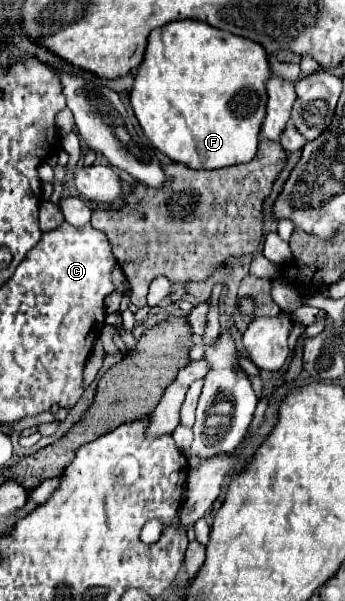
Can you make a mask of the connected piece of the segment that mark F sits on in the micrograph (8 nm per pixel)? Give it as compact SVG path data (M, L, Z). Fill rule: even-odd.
M183 19L183 21L173 21L169 25L163 25L159 29L155 29L149 37L147 43L147 51L145 51L145 59L139 65L139 71L135 75L135 83L131 89L131 107L135 111L137 121L143 127L143 133L147 135L147 139L161 151L165 153L171 161L175 163L183 163L189 165L191 169L219 169L219 167L229 167L229 165L239 165L239 163L247 163L255 157L257 153L257 137L263 125L263 117L265 117L265 109L267 109L267 81L271 79L271 67L269 67L269 57L267 51L261 45L255 45L255 41L247 41L245 37L235 37L227 31L215 29L211 25L207 25L205 21L195 21L195 19Z

